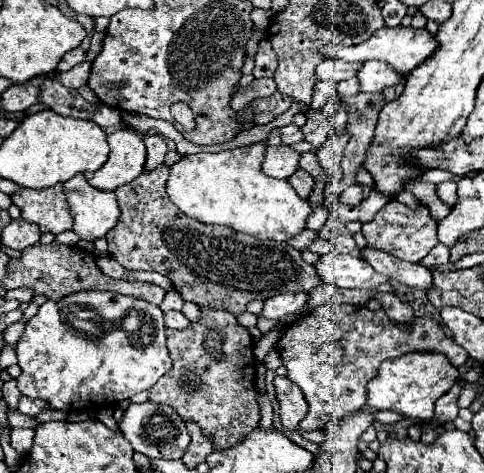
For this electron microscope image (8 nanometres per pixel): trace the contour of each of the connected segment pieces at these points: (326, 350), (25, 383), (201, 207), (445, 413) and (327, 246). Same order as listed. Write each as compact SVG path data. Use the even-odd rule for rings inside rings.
M326 301L292 325L286 325L276 349L288 369L288 377L302 389L308 401L308 413L298 425L302 431L322 429L328 421L342 419L364 407L366 385L376 377L384 359L402 357L414 351L438 351L446 355L454 367L468 361L468 353L456 345L454 339L446 337L442 325L432 317L414 317L414 321L404 327L392 323L382 309L370 311L362 305L342 305L334 301Z
M80 291L60 301L46 301L26 323L16 355L22 367L22 375L16 379L20 393L46 399L50 409L62 411L94 409L130 399L172 369L160 307L112 291ZM128 321L136 321L134 331L126 327Z
M252 143L232 151L218 151L218 153L196 153L186 155L170 167L170 179L166 183L166 193L174 205L178 205L186 215L198 219L200 223L208 225L226 225L240 233L254 235L258 239L270 241L286 241L298 235L306 227L306 219L312 213L308 201L300 199L296 191L290 187L288 181L272 179L262 173L262 157L266 151L266 143Z
M460 379L446 395L442 395L442 397L436 401L436 413L434 413L434 417L440 417L438 423L452 421L452 419L458 415L456 399L458 399L458 395L460 395L460 387L464 387L464 381L462 381L462 379Z
M318 235L312 243L310 243L310 247L308 247L312 253L316 253L316 255L324 255L324 253L330 253L332 249L334 249L334 245L326 239L326 237L322 237L322 235Z

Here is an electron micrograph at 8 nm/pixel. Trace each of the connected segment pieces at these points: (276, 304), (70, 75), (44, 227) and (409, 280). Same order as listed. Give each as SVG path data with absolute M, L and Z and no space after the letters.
M304 291L280 293L280 295L274 295L264 301L264 311L260 315L280 321L288 313L298 313L306 301L308 301L308 293L304 293Z
M82 61L82 63L78 63L76 67L72 67L68 73L56 75L56 79L58 79L62 85L70 87L70 89L78 89L78 87L86 85L88 75L90 75L90 63L88 63L88 61Z
M54 185L42 191L20 189L12 193L12 201L20 209L20 217L24 217L28 223L36 223L42 233L58 235L72 227L62 185Z
M368 245L362 249L362 259L374 271L378 271L382 275L388 275L390 279L396 279L396 281L400 281L404 285L418 287L422 291L426 291L432 285L432 273L420 263L402 261L398 257L392 257L390 253L384 253L384 251L368 247Z

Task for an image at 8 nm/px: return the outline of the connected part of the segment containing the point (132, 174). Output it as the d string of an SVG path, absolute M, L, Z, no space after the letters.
M118 129L108 135L110 155L108 161L94 173L86 175L86 181L102 191L116 191L116 187L130 183L144 171L146 147L142 135L132 129Z

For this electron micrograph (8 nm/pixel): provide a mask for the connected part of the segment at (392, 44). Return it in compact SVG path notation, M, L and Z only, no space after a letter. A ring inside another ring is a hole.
M382 27L368 41L364 41L360 45L352 45L352 47L328 45L322 51L326 53L326 57L338 57L338 59L344 59L344 61L370 61L370 59L378 59L378 61L390 63L398 71L410 73L414 67L418 67L428 57L432 57L434 51L436 51L436 47L438 47L438 43L436 43L434 35L430 35L426 29L414 29L414 27Z

